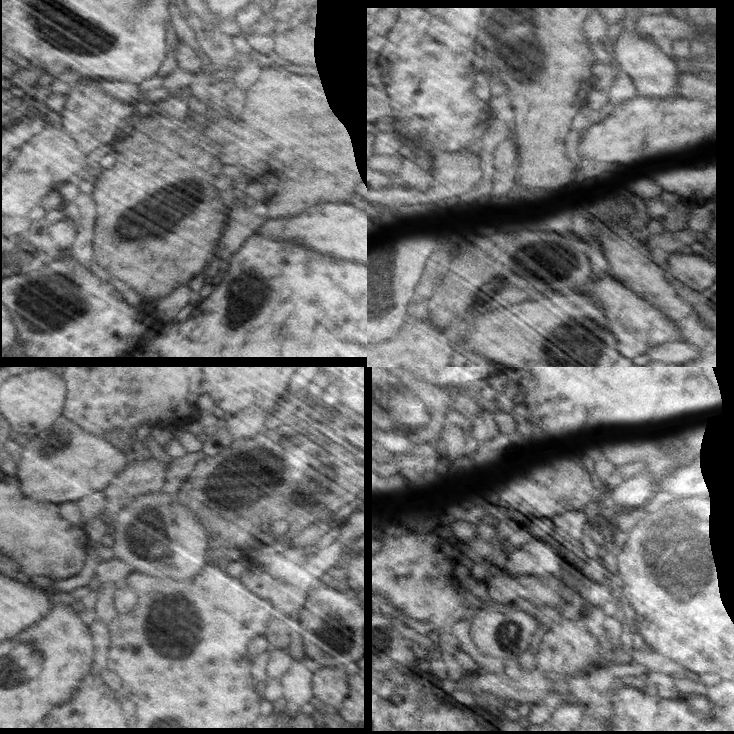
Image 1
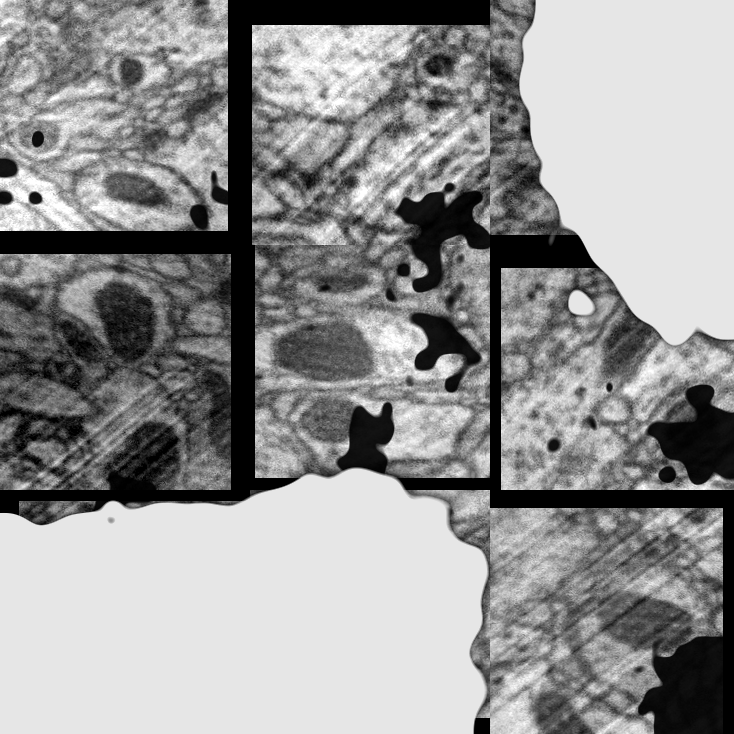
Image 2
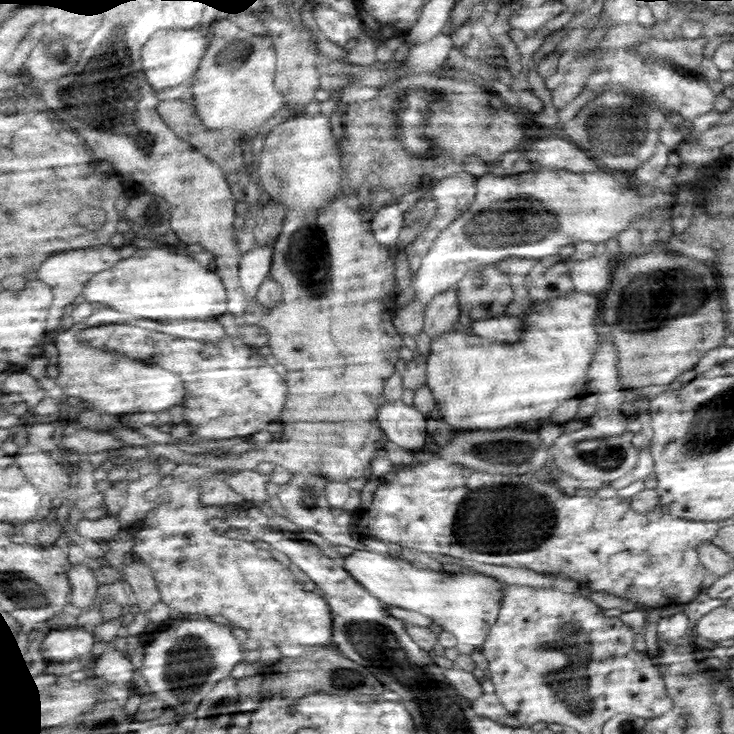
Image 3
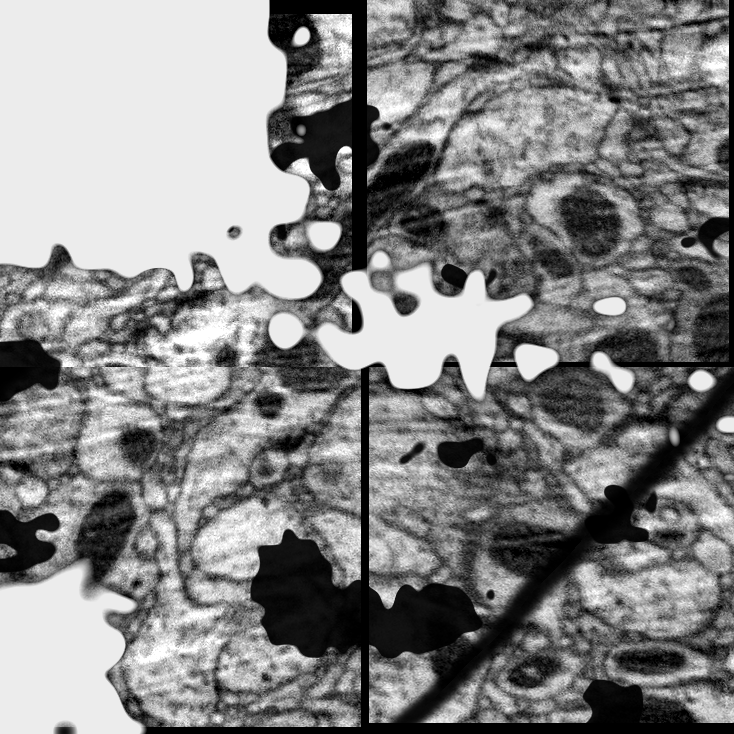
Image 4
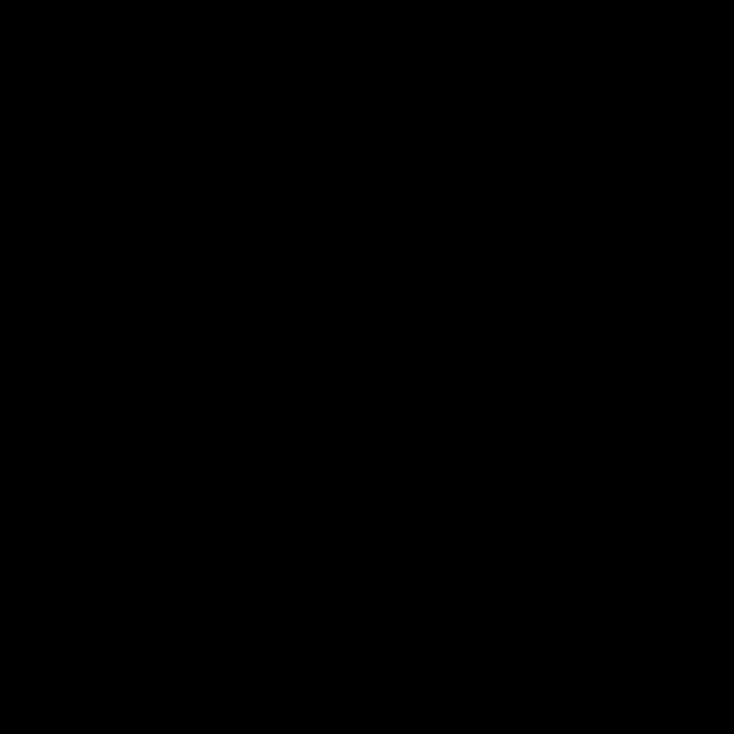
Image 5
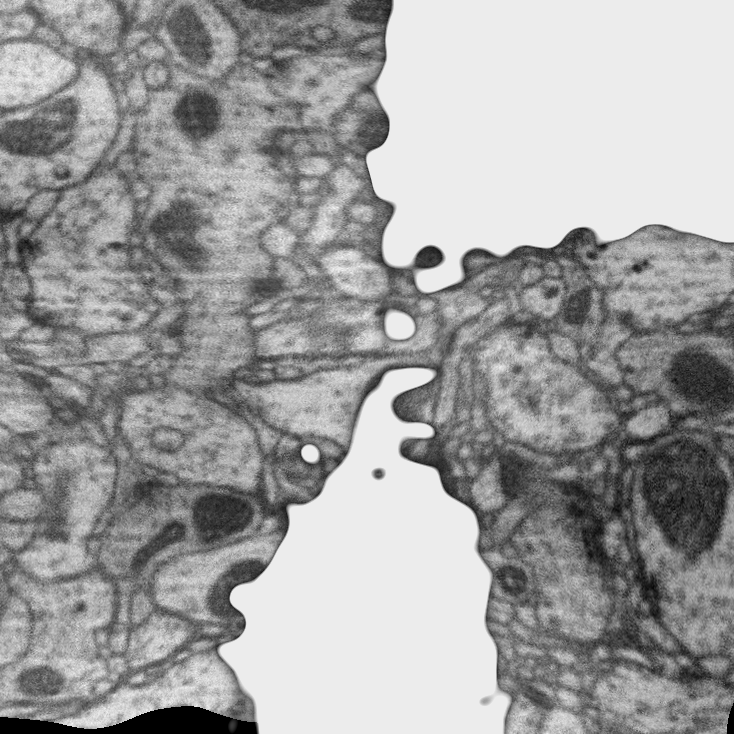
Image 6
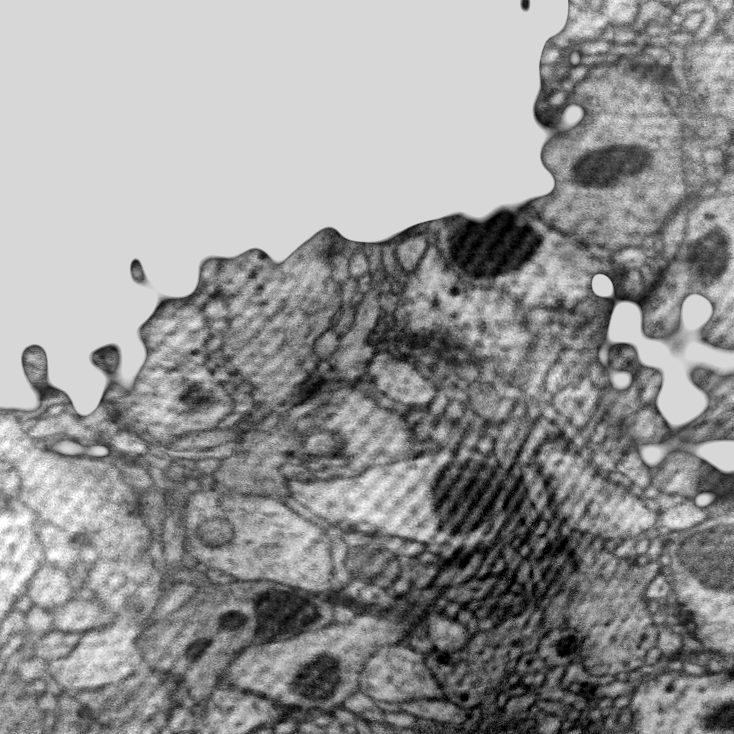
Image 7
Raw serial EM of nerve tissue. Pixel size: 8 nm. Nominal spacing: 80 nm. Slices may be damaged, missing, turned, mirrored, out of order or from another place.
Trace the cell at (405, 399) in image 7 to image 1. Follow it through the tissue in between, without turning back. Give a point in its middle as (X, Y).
(654, 74)

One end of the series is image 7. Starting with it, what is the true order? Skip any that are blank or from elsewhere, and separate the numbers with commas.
7, 6, 1, 2, 4, 3

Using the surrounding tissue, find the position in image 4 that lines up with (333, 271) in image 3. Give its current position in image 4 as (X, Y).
(84, 533)

